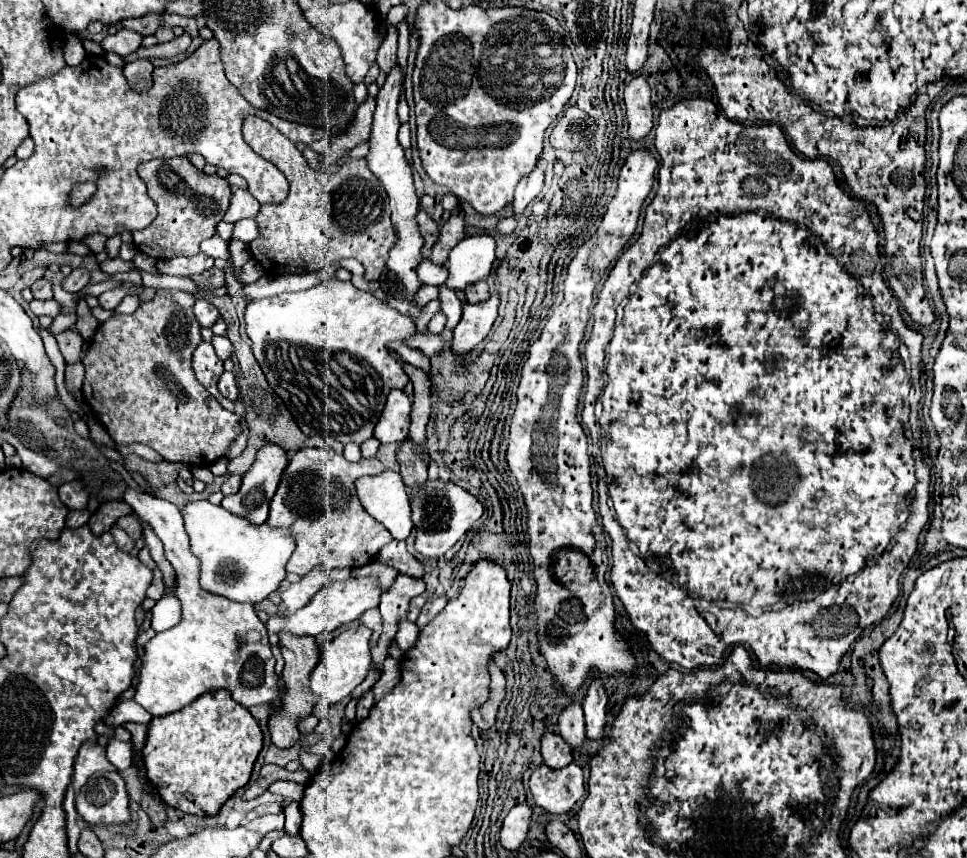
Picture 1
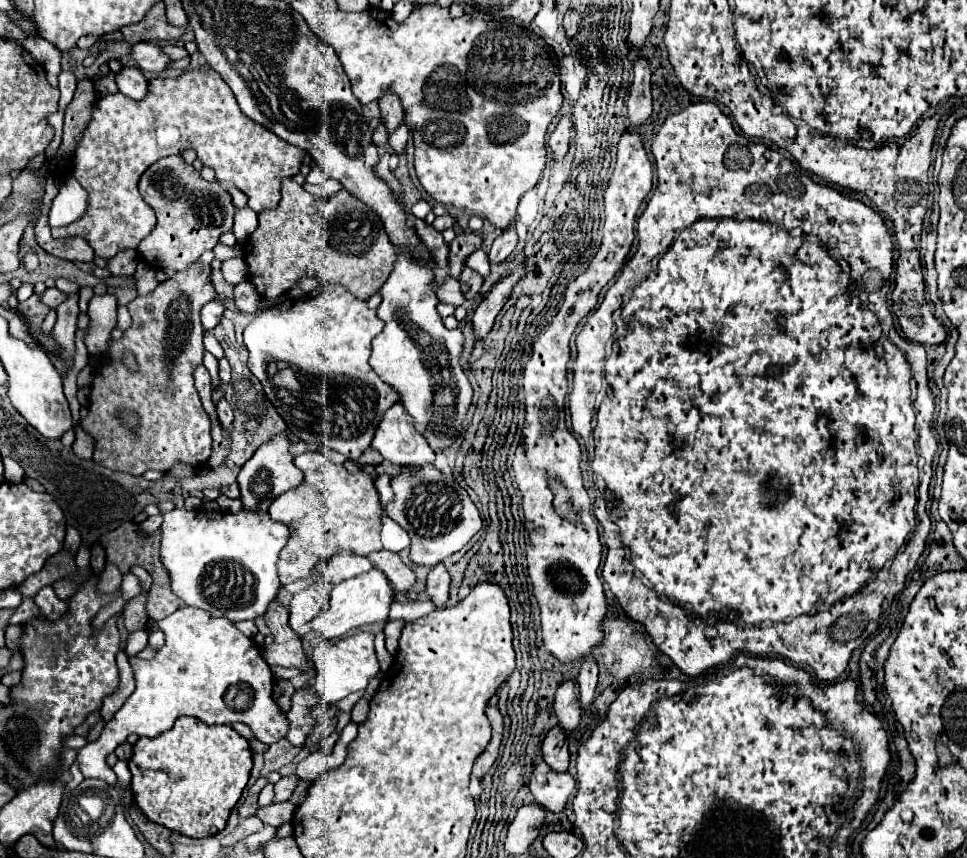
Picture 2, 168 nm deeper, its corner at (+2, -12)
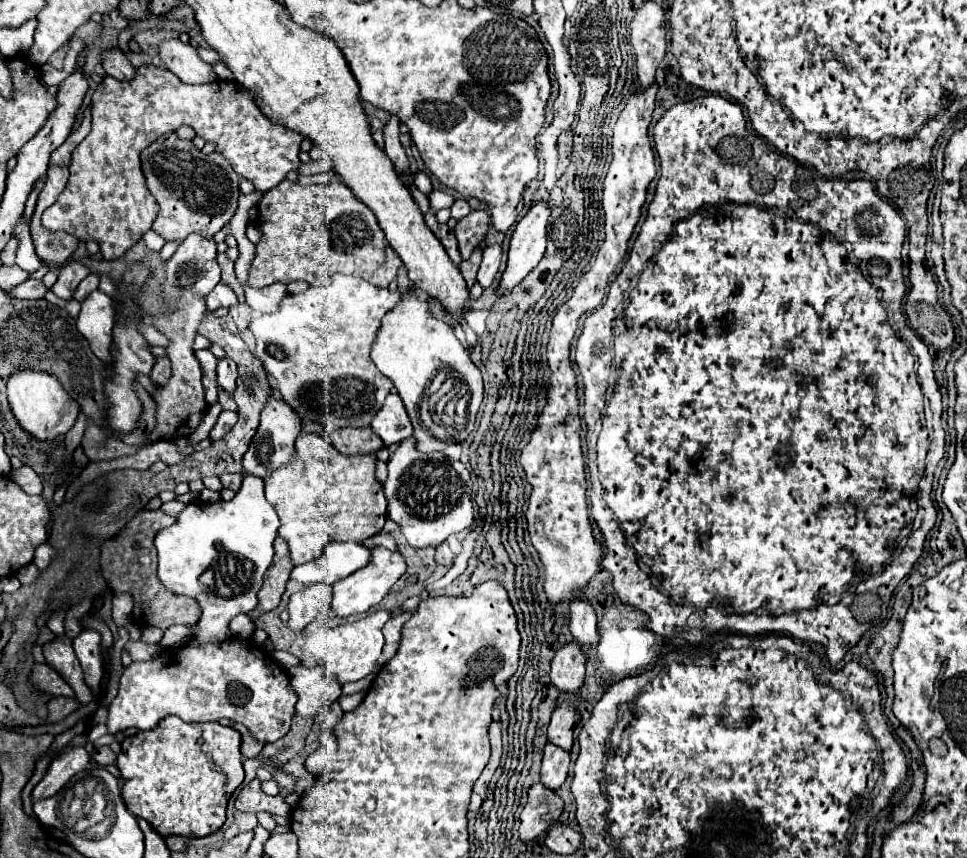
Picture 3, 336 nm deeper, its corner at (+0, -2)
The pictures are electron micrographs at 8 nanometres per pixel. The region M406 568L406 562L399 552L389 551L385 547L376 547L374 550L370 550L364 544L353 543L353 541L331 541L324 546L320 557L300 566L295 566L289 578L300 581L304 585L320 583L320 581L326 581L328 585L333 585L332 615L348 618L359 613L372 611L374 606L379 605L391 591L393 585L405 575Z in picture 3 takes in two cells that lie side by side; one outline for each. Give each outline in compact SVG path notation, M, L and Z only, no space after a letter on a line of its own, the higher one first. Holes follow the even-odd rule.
M331 541L324 546L320 557L292 569L290 579L310 585L326 581L328 585L345 579L348 575L368 565L371 550L353 541Z
M385 547L374 548L371 550L371 559L368 565L334 583L331 602L332 615L348 618L372 611L372 608L379 605L387 596L393 585L405 575L406 568L406 562L399 552L389 551Z

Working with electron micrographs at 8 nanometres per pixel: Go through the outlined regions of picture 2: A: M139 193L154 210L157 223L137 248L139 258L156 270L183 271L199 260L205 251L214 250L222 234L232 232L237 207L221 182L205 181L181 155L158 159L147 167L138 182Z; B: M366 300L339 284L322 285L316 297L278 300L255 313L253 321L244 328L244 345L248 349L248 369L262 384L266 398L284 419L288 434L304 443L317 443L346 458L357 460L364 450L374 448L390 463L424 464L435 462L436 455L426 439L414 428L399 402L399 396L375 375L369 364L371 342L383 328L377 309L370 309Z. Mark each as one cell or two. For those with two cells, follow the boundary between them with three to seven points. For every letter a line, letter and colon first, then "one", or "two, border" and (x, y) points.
A: one
B: two, border (398, 402), (394, 402), (383, 413), (373, 432), (370, 441), (371, 446)

